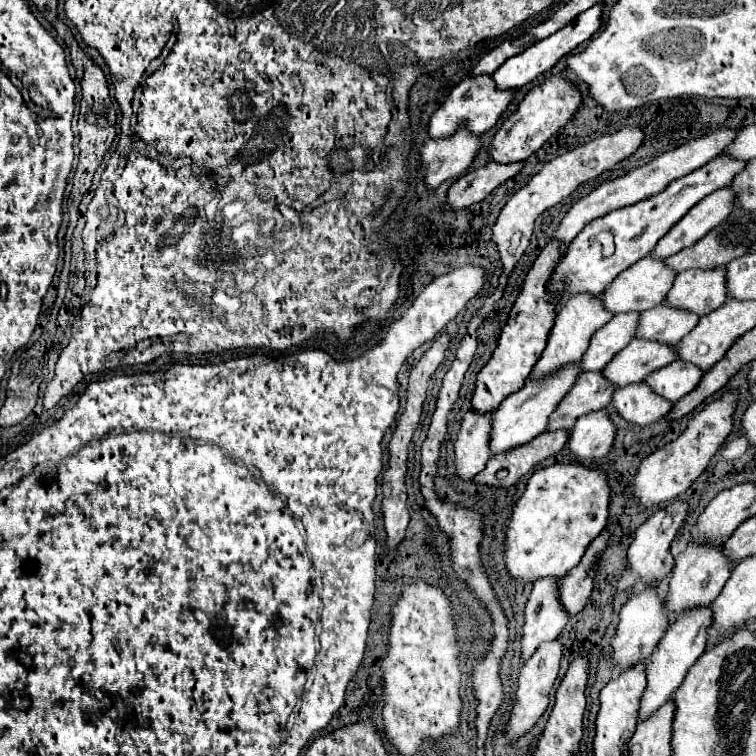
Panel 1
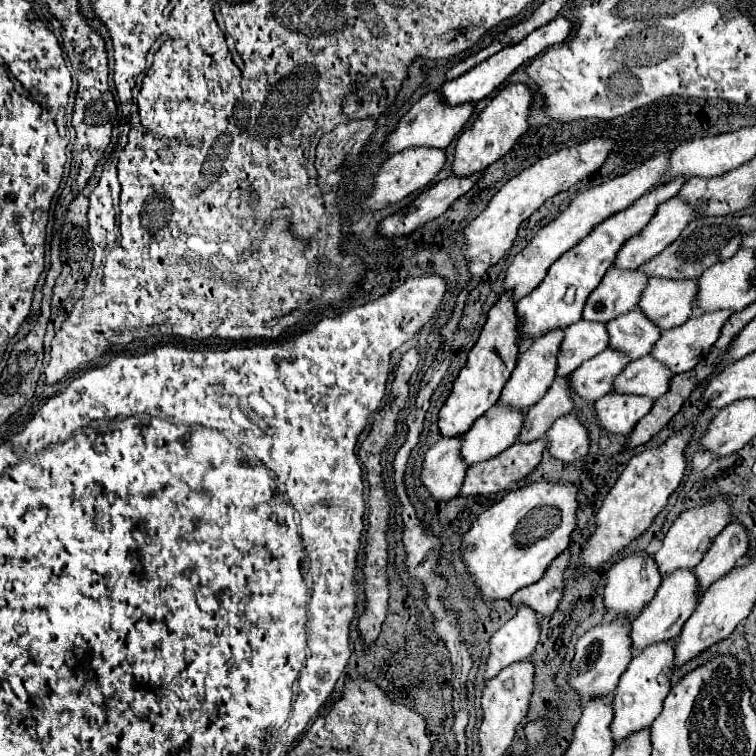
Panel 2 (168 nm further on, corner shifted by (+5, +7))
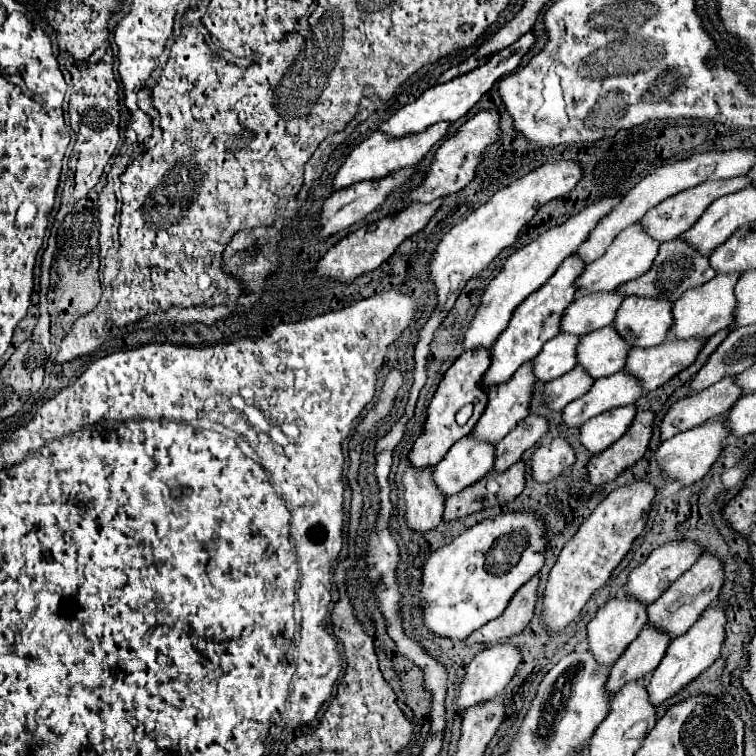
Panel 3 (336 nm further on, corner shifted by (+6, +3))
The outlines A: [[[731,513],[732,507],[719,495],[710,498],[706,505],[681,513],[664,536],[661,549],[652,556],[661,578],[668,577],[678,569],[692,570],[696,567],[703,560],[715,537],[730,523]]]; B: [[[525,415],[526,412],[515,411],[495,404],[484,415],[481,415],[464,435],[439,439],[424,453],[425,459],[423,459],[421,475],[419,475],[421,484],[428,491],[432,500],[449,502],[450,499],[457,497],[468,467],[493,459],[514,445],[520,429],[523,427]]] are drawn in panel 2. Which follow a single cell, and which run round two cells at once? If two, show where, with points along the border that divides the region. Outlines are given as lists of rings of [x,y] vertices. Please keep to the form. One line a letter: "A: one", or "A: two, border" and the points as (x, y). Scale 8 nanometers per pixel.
A: one
B: two, border (462, 436), (459, 453), (467, 467)

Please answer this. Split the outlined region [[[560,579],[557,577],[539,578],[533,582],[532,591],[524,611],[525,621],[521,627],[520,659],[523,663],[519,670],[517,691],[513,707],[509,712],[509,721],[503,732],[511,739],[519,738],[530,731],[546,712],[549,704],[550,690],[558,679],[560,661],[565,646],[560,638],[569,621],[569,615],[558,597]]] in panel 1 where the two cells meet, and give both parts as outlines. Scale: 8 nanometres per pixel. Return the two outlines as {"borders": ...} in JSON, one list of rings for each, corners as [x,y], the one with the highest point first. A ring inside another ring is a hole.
{"borders":[[[[544,577],[533,582],[524,611],[525,621],[521,627],[522,663],[528,661],[543,643],[560,637],[568,624],[568,612],[558,597],[560,579]]],[[[558,637],[555,640],[543,643],[534,651],[534,655],[523,663],[522,668],[519,670],[517,691],[515,692],[513,707],[509,712],[509,721],[503,729],[507,737],[515,739],[523,736],[538,723],[540,717],[546,712],[549,704],[548,695],[555,682],[557,682],[564,649],[562,639]]]]}

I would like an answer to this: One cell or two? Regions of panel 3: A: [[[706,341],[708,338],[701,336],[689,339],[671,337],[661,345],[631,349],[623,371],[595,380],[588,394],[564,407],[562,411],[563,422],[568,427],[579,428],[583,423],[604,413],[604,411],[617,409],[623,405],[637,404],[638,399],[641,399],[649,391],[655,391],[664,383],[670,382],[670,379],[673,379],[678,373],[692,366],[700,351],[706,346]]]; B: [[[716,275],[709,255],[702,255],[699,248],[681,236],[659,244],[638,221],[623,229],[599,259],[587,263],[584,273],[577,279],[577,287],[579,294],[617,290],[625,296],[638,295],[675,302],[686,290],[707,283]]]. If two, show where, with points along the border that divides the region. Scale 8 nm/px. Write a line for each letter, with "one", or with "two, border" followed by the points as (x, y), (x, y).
A: two, border (623, 370), (631, 373), (641, 383), (645, 393)
B: two, border (659, 244), (655, 257), (649, 267), (642, 274), (622, 283), (616, 289)

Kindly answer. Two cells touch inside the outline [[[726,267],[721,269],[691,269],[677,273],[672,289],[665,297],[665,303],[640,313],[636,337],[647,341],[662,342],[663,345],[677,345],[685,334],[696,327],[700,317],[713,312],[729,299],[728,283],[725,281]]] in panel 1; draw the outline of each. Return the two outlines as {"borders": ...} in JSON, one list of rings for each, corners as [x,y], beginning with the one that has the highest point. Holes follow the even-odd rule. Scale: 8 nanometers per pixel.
{"borders":[[[[726,267],[691,269],[677,273],[665,303],[675,309],[688,310],[697,317],[713,312],[729,299]]],[[[662,303],[640,313],[636,337],[662,342],[663,345],[677,345],[685,334],[696,327],[698,320],[700,317],[695,313]]]]}

